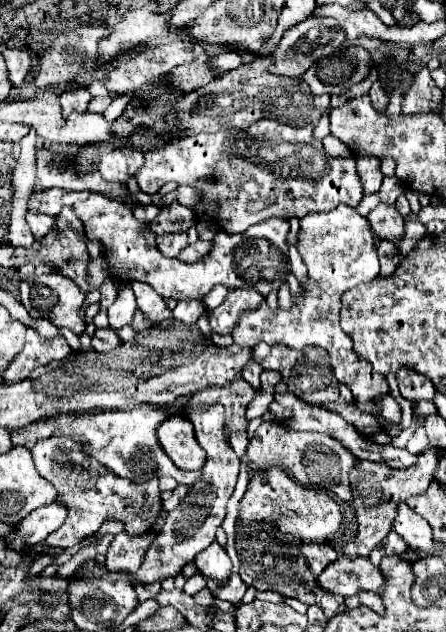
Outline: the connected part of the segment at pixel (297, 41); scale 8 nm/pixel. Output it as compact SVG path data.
M309 16L307 20L295 24L293 28L289 28L283 34L277 50L273 52L275 62L269 66L269 72L275 74L275 76L293 76L293 78L299 78L301 74L305 74L311 68L311 64L315 64L317 60L329 56L337 48L341 48L341 44L345 40L347 40L345 30L333 18L315 18L315 16Z

